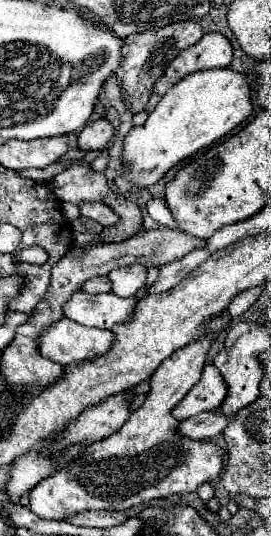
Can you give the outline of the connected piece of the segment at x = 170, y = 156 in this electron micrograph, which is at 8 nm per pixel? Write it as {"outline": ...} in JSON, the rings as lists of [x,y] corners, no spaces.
{"outline":[[[230,67],[204,69],[186,75],[172,87],[148,115],[146,123],[134,127],[124,139],[122,173],[114,179],[120,193],[138,191],[158,183],[168,169],[178,165],[188,155],[204,149],[238,127],[252,113],[250,77]]]}

